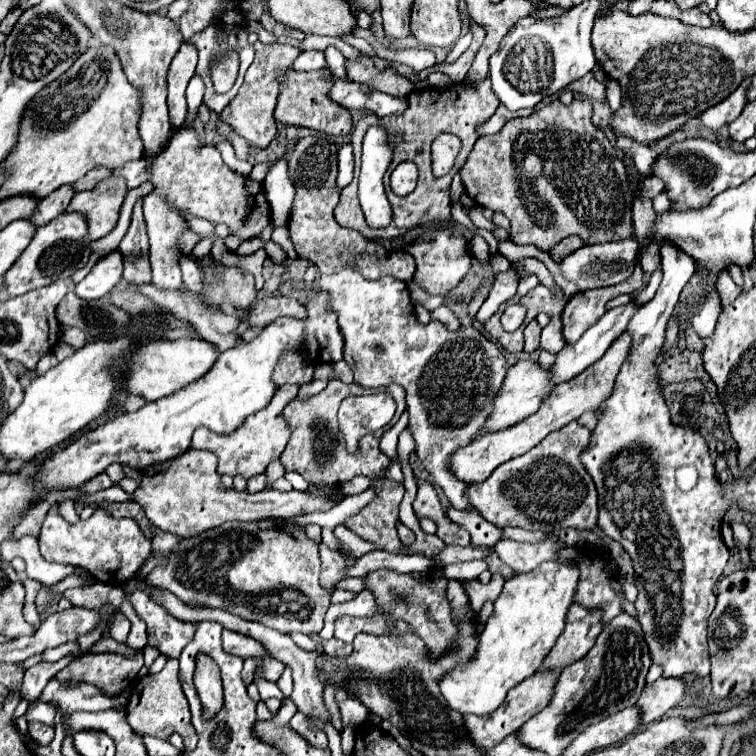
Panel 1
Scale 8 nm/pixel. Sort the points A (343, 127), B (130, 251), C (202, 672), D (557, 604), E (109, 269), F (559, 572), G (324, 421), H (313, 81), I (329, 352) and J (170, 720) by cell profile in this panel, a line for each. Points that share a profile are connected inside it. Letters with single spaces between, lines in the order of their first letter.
A H
B
C
D F
E
G
I
J

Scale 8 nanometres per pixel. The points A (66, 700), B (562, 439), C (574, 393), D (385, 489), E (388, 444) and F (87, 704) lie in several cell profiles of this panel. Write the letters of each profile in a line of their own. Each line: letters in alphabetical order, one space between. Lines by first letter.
A F
B
C
D
E

